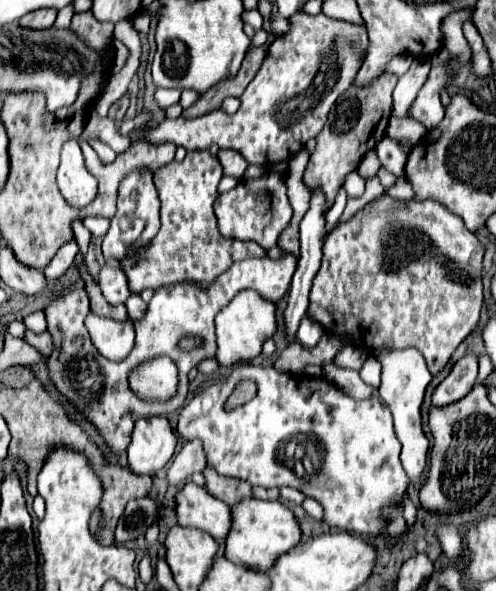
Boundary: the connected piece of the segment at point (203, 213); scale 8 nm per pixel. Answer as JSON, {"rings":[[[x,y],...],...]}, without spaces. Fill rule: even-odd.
{"rings":[[[187,152],[183,162],[171,162],[153,172],[153,180],[161,200],[161,230],[155,240],[141,250],[133,260],[123,262],[129,286],[135,294],[145,288],[171,286],[175,282],[195,282],[199,288],[211,286],[233,262],[241,258],[265,258],[267,252],[255,242],[225,240],[217,230],[213,214],[213,200],[221,178],[221,164],[215,156],[205,152]]]}

